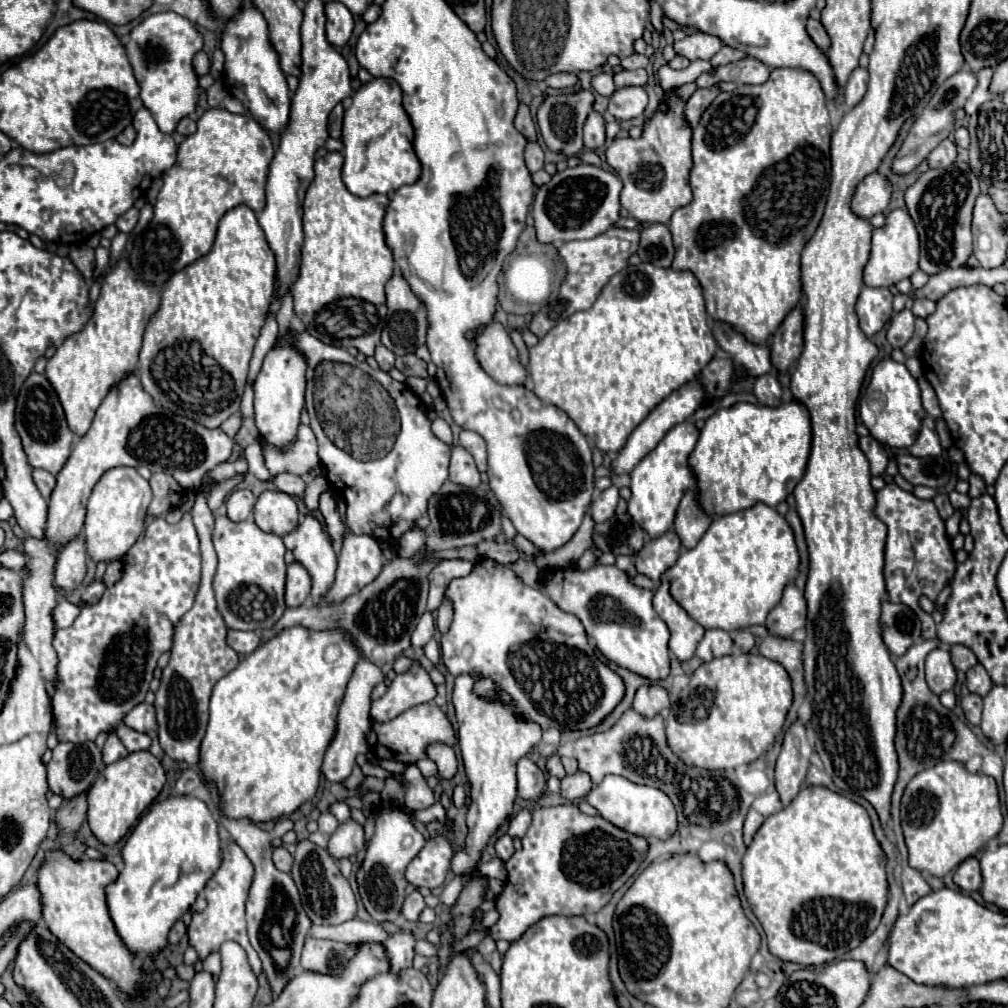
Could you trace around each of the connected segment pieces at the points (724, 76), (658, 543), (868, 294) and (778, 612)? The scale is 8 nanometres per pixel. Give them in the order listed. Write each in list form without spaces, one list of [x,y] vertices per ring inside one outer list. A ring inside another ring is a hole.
[[[744,58],[740,62],[732,62],[728,66],[720,66],[715,72],[704,73],[696,80],[698,88],[709,88],[712,85],[724,82],[736,84],[764,84],[770,76],[770,68],[756,58]]]
[[[668,530],[660,538],[648,540],[640,554],[636,554],[636,570],[658,582],[662,574],[678,560],[678,548],[682,550],[682,542],[674,530]]]
[[[864,286],[856,304],[856,314],[860,318],[860,328],[866,336],[874,336],[892,316],[894,294],[888,288]]]
[[[788,584],[782,600],[770,610],[764,626],[766,626],[768,634],[772,634],[772,636],[790,638],[794,634],[794,630],[804,628],[804,624],[806,624],[804,594],[794,584]]]

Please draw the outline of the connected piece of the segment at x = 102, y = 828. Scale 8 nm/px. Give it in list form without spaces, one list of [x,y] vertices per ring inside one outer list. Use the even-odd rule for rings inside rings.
[[[132,752],[126,758],[106,766],[88,792],[88,824],[94,836],[106,846],[118,844],[160,794],[164,782],[166,776],[162,764],[150,752]]]

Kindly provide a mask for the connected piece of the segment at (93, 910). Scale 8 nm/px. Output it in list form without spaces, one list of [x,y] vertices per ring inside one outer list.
[[[52,850],[36,874],[36,884],[42,894],[44,922],[48,930],[78,958],[90,964],[96,972],[104,974],[104,978],[112,980],[122,994],[126,994],[130,1000],[140,1000],[146,992],[140,986],[156,988],[162,980],[162,974],[158,970],[134,968],[134,954],[116,934],[106,902],[106,886],[116,882],[116,878],[118,870],[108,860],[86,858],[76,862],[62,850]]]

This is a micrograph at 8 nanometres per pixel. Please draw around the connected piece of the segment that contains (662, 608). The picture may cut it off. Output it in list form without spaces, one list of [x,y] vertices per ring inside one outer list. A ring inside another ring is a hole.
[[[662,582],[660,588],[654,592],[654,610],[670,628],[668,648],[680,662],[690,660],[696,652],[696,644],[706,630],[698,622],[694,622],[686,614],[686,610],[670,596],[668,582]]]

